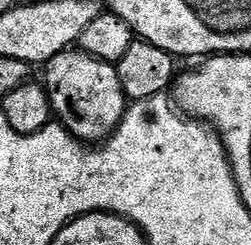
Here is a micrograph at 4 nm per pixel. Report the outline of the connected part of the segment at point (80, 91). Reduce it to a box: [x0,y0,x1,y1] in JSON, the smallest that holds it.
[42,48,126,144]

